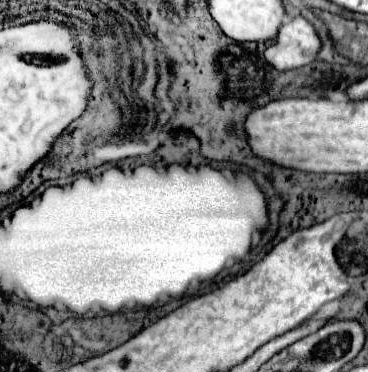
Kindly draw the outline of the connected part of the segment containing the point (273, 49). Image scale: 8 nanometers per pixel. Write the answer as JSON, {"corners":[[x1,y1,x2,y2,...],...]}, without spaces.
{"corners":[[292,18,280,26,278,38,266,46,264,58,278,72,312,64,320,50,314,26,304,18]]}

